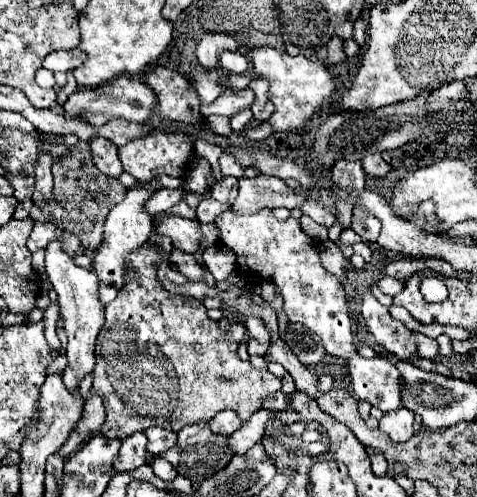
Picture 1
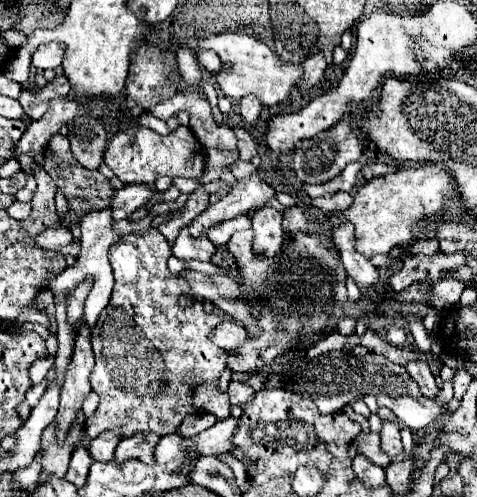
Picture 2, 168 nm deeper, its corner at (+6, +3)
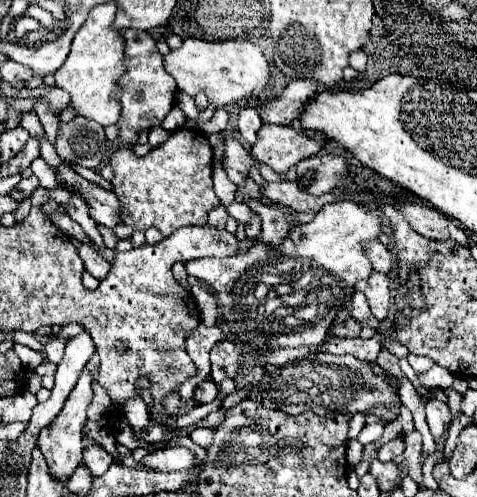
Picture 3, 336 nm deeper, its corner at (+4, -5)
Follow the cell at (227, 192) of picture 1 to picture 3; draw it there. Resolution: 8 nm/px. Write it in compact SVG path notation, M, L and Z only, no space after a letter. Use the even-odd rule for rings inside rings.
M218 204L216 208L212 208L210 210L210 214L208 214L208 224L210 226L218 226L218 228L222 228L222 226L226 226L226 220L228 220L228 210L224 208L224 204Z

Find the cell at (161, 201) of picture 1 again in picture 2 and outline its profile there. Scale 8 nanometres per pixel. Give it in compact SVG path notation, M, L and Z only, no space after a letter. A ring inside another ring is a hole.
M126 184L124 188L116 190L112 196L112 202L110 202L112 218L114 220L130 218L130 214L142 208L152 196L154 192L146 184Z

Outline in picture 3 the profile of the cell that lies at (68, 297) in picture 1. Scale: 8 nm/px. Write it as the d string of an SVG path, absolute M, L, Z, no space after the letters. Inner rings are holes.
M88 368L82 370L80 378L78 378L78 384L74 386L74 390L70 392L62 412L40 432L38 436L38 446L52 470L52 474L60 480L66 480L72 476L72 472L78 468L78 464L82 462L82 450L84 450L84 444L82 444L82 428L86 424L86 408L88 404L92 402L92 372Z

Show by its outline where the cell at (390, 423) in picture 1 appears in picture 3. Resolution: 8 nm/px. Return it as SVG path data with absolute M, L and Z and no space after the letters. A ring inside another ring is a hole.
M394 438L394 440L386 442L386 444L380 448L378 460L380 460L380 462L390 462L390 460L394 460L396 456L400 456L402 452L404 452L404 442L402 442L402 438Z

